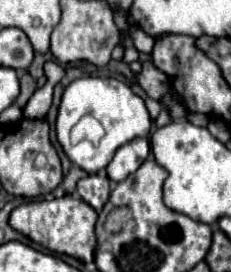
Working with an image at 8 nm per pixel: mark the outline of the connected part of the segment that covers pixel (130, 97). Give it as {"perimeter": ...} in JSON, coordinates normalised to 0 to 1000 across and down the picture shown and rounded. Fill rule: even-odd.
{"perimeter":[[[355,283],[355,290],[320,290],[312,305],[294,305],[277,320],[268,342],[268,371],[251,393],[251,438],[242,438],[242,504],[251,526],[268,533],[286,577],[338,607],[346,621],[364,621],[372,636],[416,636],[433,621],[450,621],[476,585],[494,577],[502,548],[545,533],[554,518],[589,511],[589,504],[641,504],[649,496],[649,423],[641,401],[623,386],[623,371],[528,298],[485,290],[485,283]],[[355,423],[407,423],[459,474],[459,496],[442,504],[442,518],[407,540],[346,540],[346,533],[303,533],[303,474],[346,445]]]}

